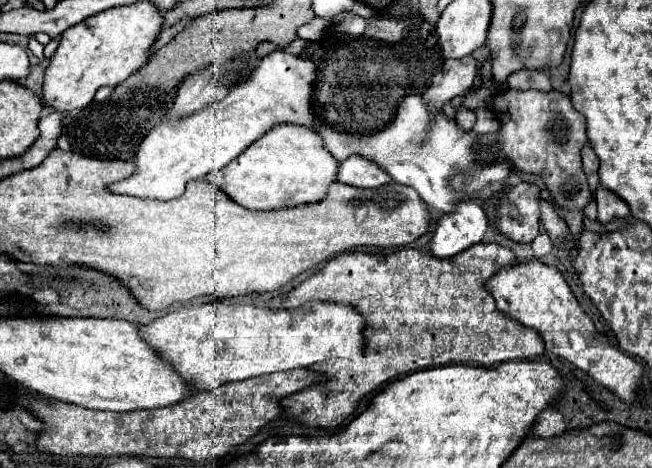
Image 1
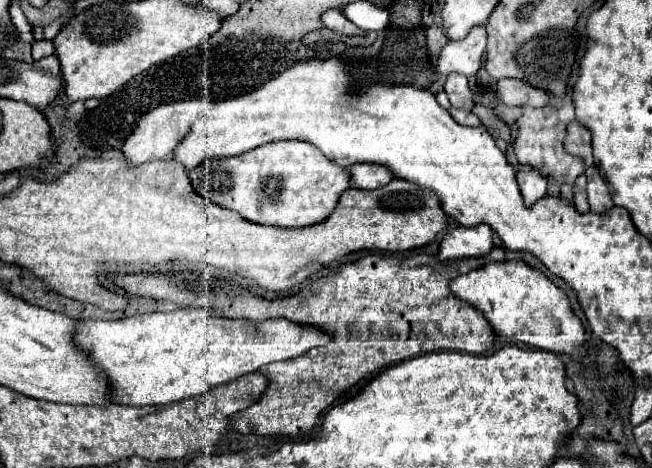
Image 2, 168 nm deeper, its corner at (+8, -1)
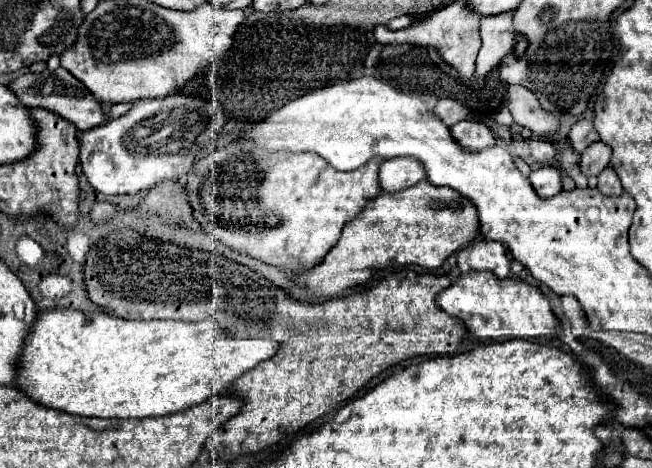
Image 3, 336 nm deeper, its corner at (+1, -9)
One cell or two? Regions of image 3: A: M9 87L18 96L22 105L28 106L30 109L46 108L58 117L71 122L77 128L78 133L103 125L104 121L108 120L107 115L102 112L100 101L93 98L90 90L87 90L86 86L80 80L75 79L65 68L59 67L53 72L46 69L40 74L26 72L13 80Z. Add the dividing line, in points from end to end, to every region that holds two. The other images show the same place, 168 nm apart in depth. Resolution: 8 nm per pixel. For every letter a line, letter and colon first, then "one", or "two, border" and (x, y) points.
A: one

